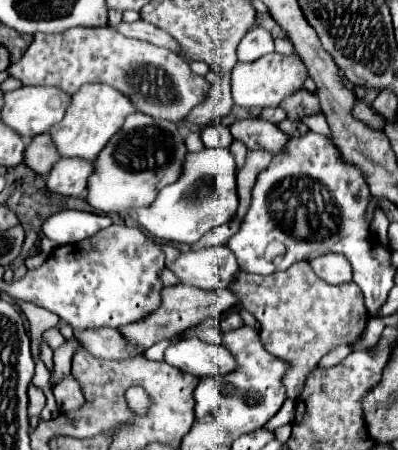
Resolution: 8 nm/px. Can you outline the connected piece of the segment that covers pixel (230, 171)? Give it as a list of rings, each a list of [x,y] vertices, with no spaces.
[[[205,147],[199,153],[187,153],[179,181],[161,189],[153,205],[137,209],[137,221],[149,231],[149,235],[161,241],[193,245],[211,229],[233,219],[239,207],[235,177],[235,157],[229,149]]]

